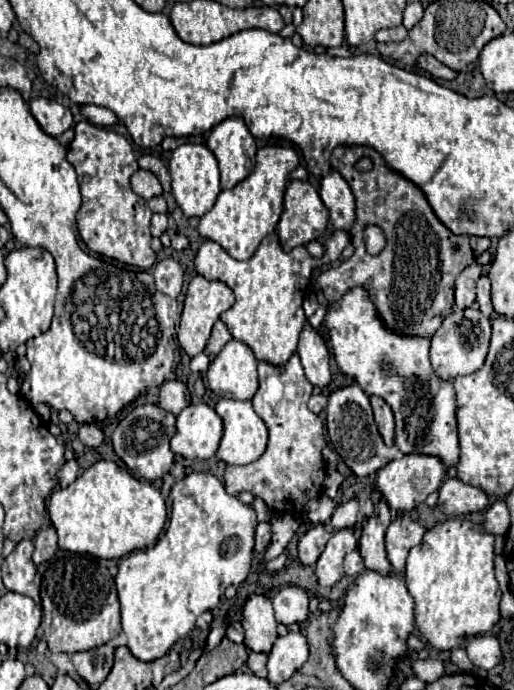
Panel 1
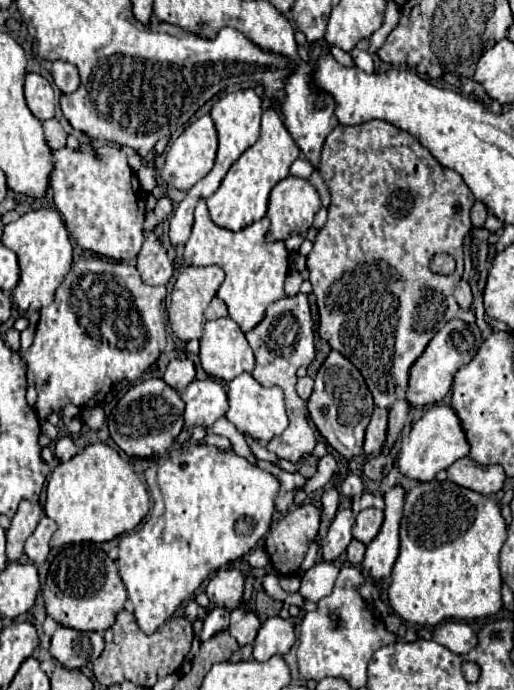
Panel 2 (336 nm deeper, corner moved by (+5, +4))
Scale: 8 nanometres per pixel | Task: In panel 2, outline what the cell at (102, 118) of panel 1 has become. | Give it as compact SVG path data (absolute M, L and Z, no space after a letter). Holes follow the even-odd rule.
M53 62L53 68L51 68L51 76L53 76L53 82L57 84L57 88L65 94L69 92L75 92L77 90L77 84L79 84L79 72L75 68L75 64L71 62Z

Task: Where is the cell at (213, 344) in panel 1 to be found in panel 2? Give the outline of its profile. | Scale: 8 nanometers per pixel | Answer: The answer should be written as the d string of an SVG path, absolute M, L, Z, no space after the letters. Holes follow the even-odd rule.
M215 296L211 300L211 304L209 304L209 308L205 310L205 318L215 320L215 318L223 318L223 316L227 316L227 306L219 296Z

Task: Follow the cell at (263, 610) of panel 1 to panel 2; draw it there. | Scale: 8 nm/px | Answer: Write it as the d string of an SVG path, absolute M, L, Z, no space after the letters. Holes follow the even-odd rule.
M223 568L209 578L205 586L205 594L217 606L235 608L241 604L243 584L245 584L245 576L239 570Z

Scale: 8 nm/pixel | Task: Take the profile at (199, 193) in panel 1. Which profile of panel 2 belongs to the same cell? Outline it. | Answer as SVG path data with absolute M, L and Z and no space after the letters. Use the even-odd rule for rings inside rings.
M205 114L199 120L195 120L189 128L185 128L181 132L181 136L169 146L161 176L167 184L187 192L195 182L199 182L203 176L207 176L211 172L213 162L215 162L215 154L217 154L217 130L215 130L211 116Z

